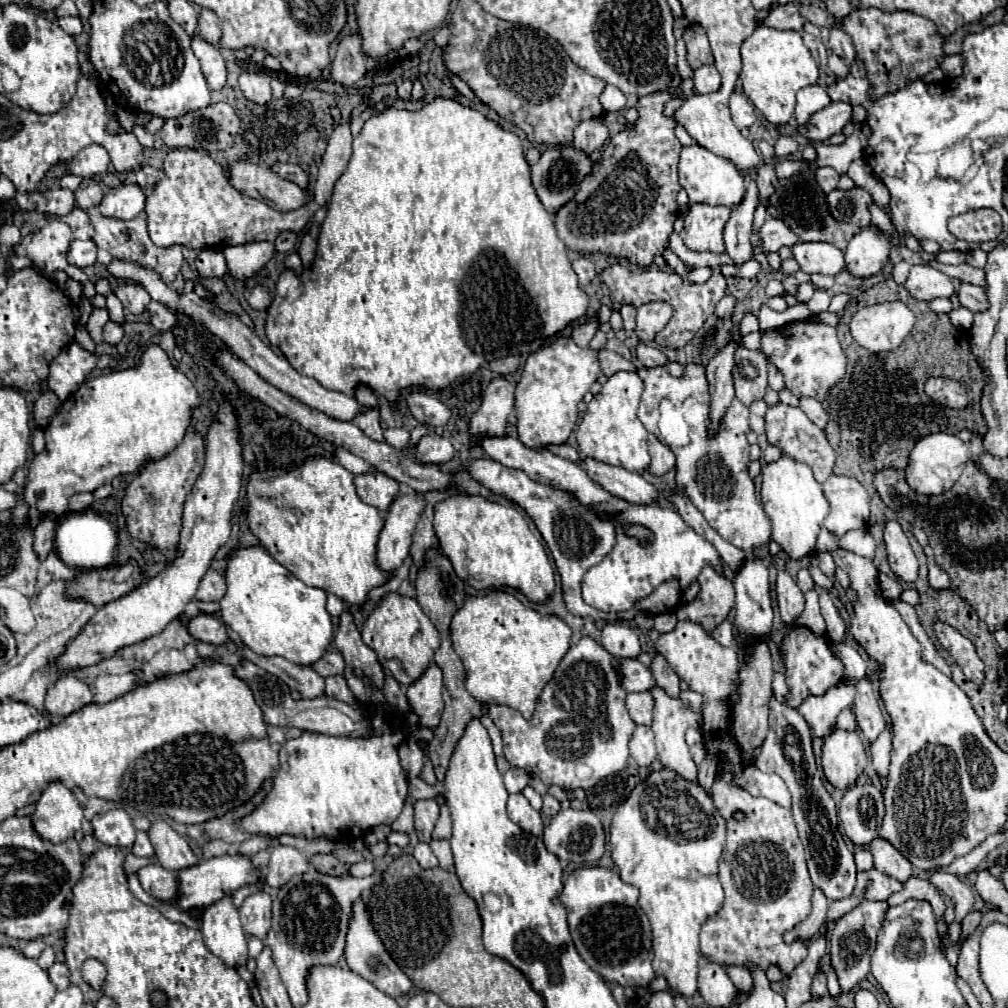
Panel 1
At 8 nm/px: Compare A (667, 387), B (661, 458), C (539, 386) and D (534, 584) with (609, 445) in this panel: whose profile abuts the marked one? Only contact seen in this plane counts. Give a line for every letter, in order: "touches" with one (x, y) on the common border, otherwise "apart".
A: touches (639, 402)
B: touches (648, 452)
C: touches (577, 424)
D: apart

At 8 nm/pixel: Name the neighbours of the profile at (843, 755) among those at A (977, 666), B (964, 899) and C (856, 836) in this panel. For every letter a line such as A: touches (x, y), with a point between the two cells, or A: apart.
A: apart
B: apart
C: touches (849, 786)

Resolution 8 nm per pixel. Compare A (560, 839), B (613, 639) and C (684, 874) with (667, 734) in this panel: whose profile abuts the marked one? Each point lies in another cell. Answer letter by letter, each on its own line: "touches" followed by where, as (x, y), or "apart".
A: apart
B: apart
C: touches (680, 775)

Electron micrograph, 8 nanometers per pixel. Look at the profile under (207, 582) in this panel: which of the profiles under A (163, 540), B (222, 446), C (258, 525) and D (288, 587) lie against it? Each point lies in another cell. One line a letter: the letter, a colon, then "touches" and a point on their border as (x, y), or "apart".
A: apart
B: touches (200, 581)
C: apart
D: touches (226, 588)

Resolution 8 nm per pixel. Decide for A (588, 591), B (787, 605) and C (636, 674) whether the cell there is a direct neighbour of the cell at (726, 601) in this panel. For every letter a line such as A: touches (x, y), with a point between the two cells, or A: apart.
A: touches (713, 569)
B: apart
C: apart

